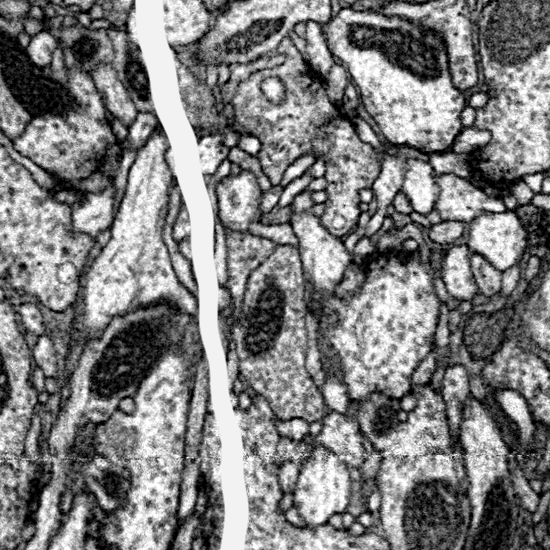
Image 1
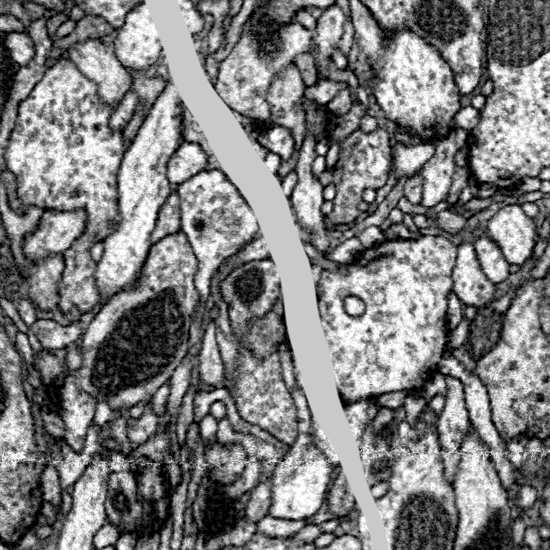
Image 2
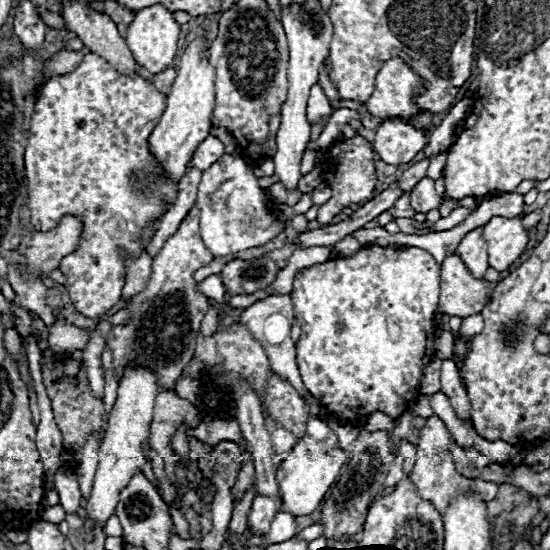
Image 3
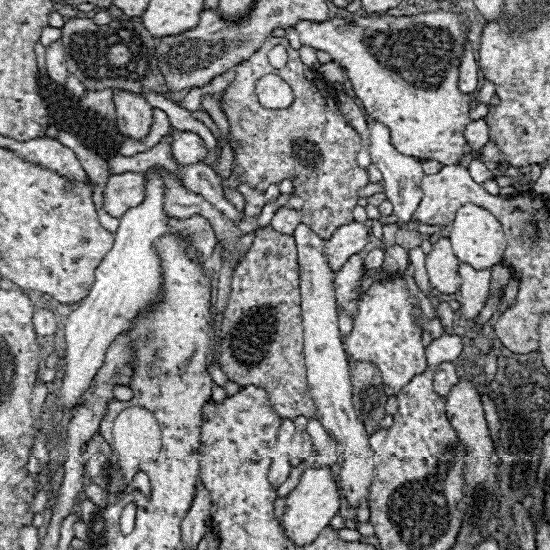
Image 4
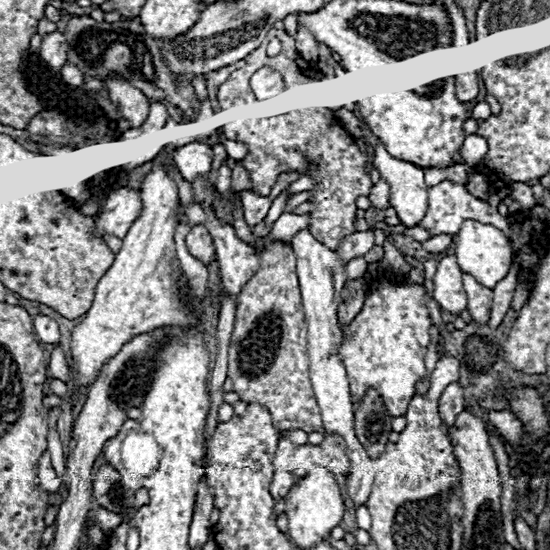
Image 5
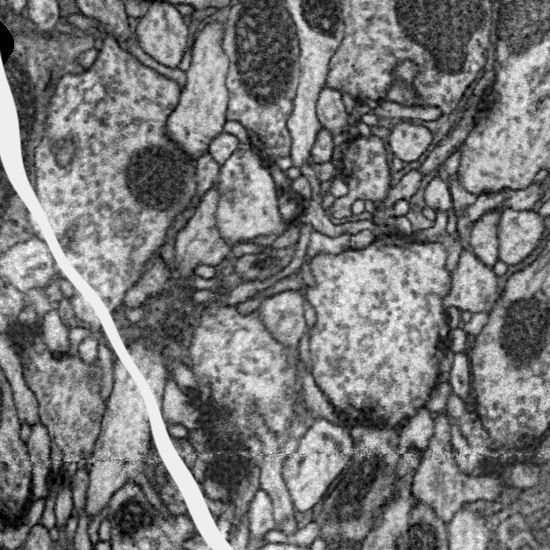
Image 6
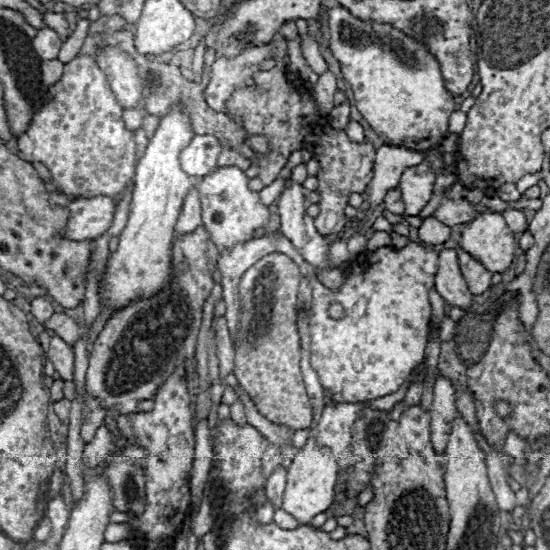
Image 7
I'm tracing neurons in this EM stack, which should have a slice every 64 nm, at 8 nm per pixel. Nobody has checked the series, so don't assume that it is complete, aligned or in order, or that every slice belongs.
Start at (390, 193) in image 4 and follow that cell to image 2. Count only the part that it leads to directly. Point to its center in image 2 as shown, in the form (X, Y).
(438, 172)

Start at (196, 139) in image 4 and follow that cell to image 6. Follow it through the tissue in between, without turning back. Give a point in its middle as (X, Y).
(221, 147)

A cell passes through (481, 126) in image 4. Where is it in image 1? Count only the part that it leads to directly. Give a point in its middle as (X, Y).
(470, 138)

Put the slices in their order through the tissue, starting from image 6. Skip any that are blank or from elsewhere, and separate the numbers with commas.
6, 3, 2, 7, 1, 5, 4

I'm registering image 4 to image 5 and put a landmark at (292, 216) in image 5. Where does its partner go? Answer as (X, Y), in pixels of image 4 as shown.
(290, 208)

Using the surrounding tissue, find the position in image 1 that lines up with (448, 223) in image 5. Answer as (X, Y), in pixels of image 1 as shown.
(457, 210)

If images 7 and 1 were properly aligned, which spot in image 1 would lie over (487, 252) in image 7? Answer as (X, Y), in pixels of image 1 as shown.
(500, 250)

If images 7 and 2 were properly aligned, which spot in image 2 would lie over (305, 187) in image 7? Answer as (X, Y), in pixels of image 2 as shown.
(319, 181)

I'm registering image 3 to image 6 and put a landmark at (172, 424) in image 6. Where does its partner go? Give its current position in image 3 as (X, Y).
(167, 426)

